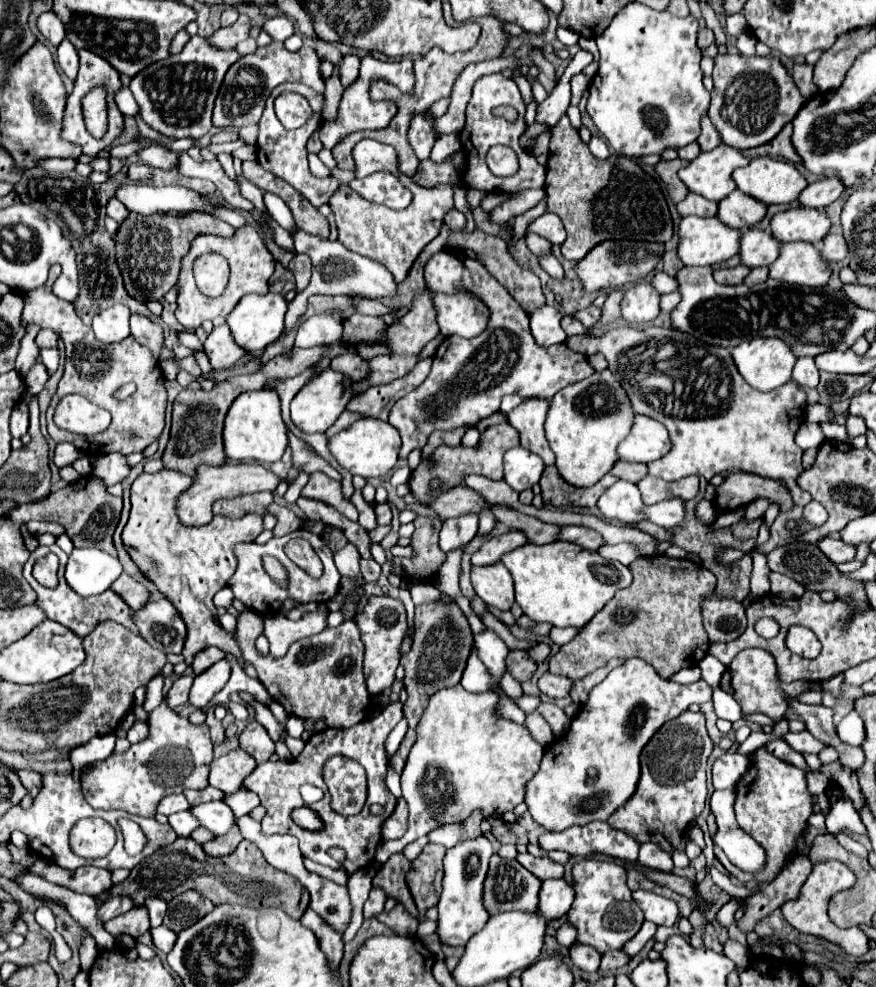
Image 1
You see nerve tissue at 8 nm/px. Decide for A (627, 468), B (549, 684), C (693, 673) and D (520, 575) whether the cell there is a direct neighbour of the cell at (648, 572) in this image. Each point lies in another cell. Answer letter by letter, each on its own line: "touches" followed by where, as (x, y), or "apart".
A: apart
B: touches (560, 675)
C: touches (682, 668)
D: touches (613, 597)

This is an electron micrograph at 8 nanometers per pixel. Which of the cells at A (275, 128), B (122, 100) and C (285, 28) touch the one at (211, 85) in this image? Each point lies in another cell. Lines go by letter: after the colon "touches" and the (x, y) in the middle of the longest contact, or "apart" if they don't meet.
A: apart
B: touches (135, 99)
C: apart

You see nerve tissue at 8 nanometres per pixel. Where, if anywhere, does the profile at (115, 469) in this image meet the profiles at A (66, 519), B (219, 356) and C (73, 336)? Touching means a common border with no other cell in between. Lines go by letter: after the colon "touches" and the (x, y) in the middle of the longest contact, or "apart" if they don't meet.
A: touches (100, 479)
B: apart
C: touches (112, 452)

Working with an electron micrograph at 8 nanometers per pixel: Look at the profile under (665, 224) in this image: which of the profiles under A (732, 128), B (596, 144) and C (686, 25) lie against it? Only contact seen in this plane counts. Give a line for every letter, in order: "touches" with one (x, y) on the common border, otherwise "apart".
A: apart
B: touches (594, 154)
C: touches (622, 155)

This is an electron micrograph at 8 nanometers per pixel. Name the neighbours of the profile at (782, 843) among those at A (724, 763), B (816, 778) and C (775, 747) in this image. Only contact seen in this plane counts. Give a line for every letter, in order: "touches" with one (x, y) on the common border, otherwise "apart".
A: touches (743, 773)
B: touches (807, 787)
C: touches (783, 760)

